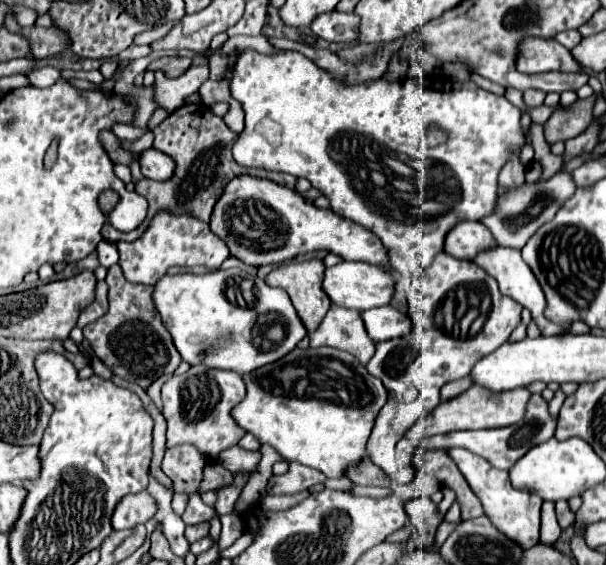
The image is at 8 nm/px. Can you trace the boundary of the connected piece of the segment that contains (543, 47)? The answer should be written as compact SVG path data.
M527 37L519 43L515 67L519 73L527 75L545 71L581 71L569 49L561 47L555 39L541 37Z

